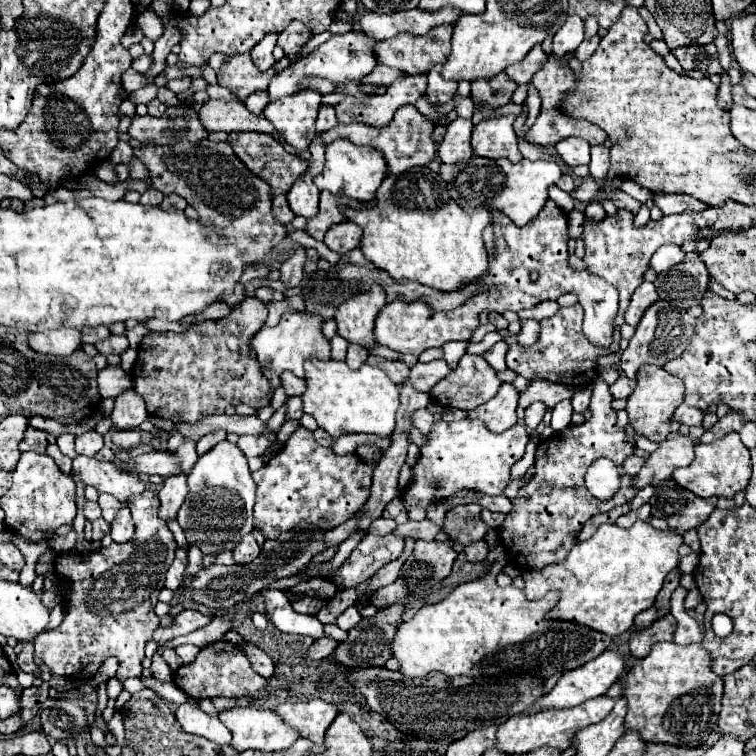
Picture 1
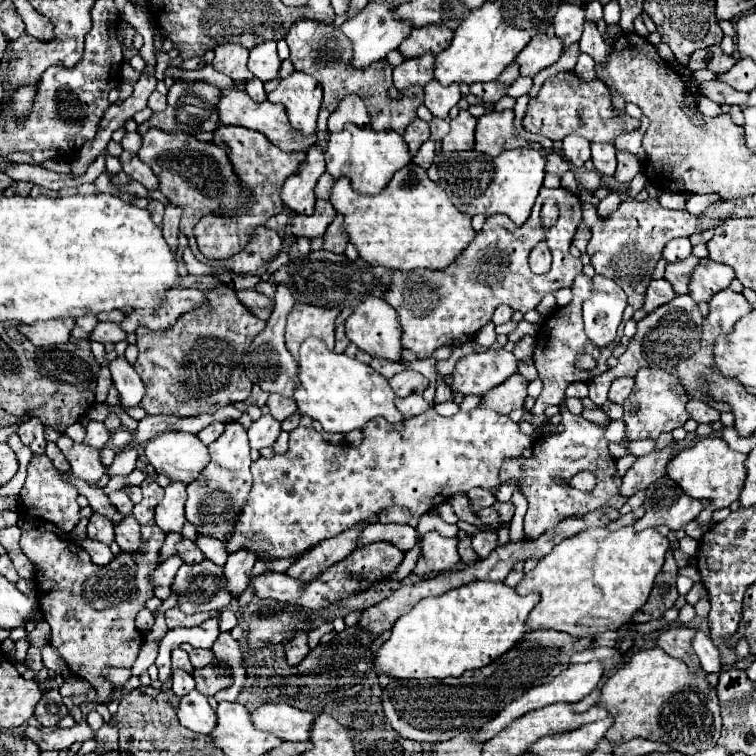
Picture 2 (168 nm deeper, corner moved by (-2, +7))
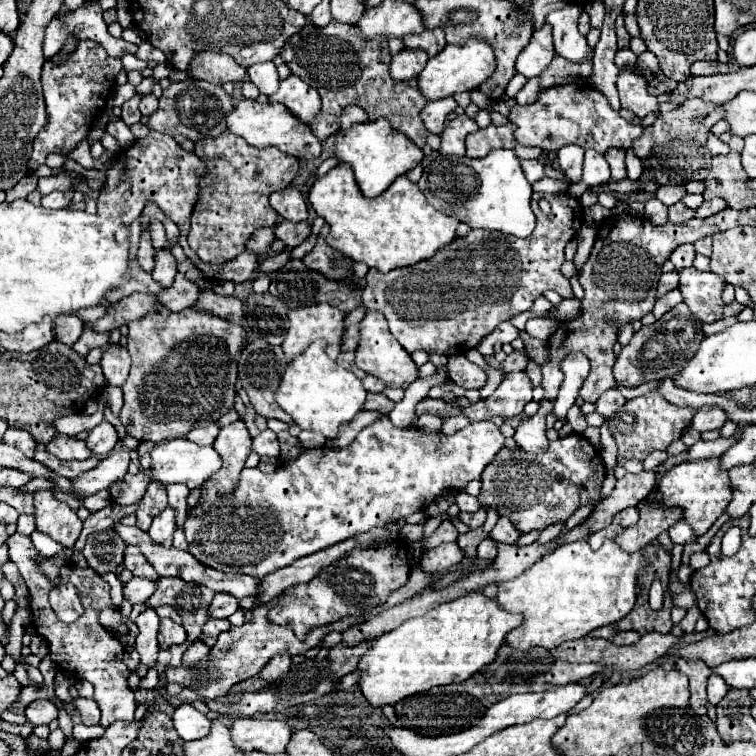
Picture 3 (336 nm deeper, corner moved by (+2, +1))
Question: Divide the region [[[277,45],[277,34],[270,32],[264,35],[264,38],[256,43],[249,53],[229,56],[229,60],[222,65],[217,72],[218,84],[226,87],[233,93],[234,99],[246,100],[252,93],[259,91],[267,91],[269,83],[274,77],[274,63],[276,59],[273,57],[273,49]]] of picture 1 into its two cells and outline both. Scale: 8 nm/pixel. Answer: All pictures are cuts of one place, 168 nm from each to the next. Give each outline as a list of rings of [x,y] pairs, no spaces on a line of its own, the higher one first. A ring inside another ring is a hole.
[[[270,32],[264,35],[264,38],[261,39],[259,43],[256,43],[256,46],[249,51],[252,62],[256,64],[256,67],[258,67],[260,71],[266,71],[276,63],[276,59],[273,57],[275,45],[277,45],[277,34]]]
[[[242,53],[239,55],[229,56],[229,60],[221,66],[222,68],[217,72],[218,84],[221,87],[226,87],[233,93],[234,99],[246,100],[252,93],[259,91],[267,91],[269,83],[274,77],[275,69],[270,67],[266,71],[260,71],[256,64],[252,62],[252,57],[249,53]]]

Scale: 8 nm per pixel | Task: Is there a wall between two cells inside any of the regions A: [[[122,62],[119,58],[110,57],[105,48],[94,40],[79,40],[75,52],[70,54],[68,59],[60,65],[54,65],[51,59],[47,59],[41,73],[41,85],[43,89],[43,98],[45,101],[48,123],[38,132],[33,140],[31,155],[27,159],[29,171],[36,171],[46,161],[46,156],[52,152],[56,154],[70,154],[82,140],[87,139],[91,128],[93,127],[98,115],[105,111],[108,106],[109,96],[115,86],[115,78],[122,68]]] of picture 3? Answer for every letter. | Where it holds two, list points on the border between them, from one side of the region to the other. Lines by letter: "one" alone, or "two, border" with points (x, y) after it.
A: one

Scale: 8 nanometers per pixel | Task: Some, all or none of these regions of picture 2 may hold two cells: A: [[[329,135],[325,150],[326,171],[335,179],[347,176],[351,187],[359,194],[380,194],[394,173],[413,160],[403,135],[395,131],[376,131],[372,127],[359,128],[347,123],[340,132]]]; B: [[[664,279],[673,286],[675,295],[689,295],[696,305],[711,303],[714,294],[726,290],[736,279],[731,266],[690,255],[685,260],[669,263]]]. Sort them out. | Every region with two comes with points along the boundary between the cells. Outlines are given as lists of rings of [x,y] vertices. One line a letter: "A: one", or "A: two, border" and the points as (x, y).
A: one
B: two, border (701, 259), (690, 273), (687, 293)

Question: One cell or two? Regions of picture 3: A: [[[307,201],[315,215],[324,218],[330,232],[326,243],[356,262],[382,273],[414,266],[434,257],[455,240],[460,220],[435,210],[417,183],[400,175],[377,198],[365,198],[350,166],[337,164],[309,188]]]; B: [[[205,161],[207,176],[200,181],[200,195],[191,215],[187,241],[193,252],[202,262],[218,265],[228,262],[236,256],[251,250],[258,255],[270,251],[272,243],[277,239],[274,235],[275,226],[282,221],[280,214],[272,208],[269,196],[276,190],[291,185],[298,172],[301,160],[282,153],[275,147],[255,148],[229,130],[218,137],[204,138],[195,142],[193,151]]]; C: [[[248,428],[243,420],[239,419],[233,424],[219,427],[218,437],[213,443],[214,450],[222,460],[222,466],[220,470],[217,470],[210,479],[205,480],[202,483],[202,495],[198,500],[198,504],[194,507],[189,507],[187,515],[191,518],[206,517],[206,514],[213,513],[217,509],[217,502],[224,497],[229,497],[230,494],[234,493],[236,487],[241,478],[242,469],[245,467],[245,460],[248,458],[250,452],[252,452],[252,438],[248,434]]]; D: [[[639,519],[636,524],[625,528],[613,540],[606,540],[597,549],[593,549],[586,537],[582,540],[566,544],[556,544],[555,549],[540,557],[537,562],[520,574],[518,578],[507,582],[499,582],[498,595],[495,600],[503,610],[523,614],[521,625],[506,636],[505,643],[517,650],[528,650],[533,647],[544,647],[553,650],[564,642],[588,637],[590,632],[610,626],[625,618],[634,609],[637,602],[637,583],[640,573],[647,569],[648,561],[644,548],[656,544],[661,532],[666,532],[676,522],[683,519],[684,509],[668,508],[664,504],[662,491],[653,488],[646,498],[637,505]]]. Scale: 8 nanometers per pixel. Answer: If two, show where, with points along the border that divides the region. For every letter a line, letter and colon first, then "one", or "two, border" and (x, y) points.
A: one
B: two, border (273, 229), (268, 226), (258, 228), (249, 237), (245, 244), (245, 249)
C: one
D: two, border (613, 540), (629, 552), (639, 547), (643, 548)

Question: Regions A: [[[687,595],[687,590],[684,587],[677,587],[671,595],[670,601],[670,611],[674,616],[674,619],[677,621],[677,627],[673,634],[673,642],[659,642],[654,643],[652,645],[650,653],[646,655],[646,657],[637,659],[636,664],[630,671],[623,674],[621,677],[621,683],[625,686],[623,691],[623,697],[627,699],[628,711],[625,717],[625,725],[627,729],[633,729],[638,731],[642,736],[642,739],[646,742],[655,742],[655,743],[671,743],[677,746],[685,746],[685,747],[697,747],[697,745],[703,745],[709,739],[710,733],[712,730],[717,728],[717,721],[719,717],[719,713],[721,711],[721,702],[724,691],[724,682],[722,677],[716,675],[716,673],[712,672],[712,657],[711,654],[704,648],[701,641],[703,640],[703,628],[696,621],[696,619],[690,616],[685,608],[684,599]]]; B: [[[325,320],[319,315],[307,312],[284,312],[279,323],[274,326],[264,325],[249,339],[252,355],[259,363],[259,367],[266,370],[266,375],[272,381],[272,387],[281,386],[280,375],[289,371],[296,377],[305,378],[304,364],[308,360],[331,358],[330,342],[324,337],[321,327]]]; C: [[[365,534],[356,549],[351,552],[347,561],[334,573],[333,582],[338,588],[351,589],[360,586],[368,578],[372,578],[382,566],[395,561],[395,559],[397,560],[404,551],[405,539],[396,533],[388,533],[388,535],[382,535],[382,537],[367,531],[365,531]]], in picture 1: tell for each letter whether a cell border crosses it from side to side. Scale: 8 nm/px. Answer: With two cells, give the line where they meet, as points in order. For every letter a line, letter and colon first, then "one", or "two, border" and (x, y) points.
A: two, border (673, 642), (685, 645), (689, 642), (700, 642)
B: one
C: one

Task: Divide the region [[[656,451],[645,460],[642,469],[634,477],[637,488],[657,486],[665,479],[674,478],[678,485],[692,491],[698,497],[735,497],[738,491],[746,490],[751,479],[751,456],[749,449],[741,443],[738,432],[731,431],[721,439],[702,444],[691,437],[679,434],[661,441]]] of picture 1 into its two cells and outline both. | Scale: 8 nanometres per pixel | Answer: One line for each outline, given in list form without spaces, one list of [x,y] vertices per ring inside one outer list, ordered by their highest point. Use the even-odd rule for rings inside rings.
[[[731,431],[723,435],[721,439],[715,439],[710,443],[696,443],[692,464],[676,469],[671,478],[674,478],[678,485],[692,491],[698,497],[716,496],[720,498],[720,496],[724,496],[733,498],[738,491],[746,490],[751,479],[751,472],[749,449],[744,446],[744,443],[741,443],[738,432]]]
[[[681,434],[675,437],[669,436],[659,444],[635,475],[635,487],[657,486],[665,479],[671,478],[672,473],[679,467],[692,464],[696,441],[691,440],[691,437]]]

